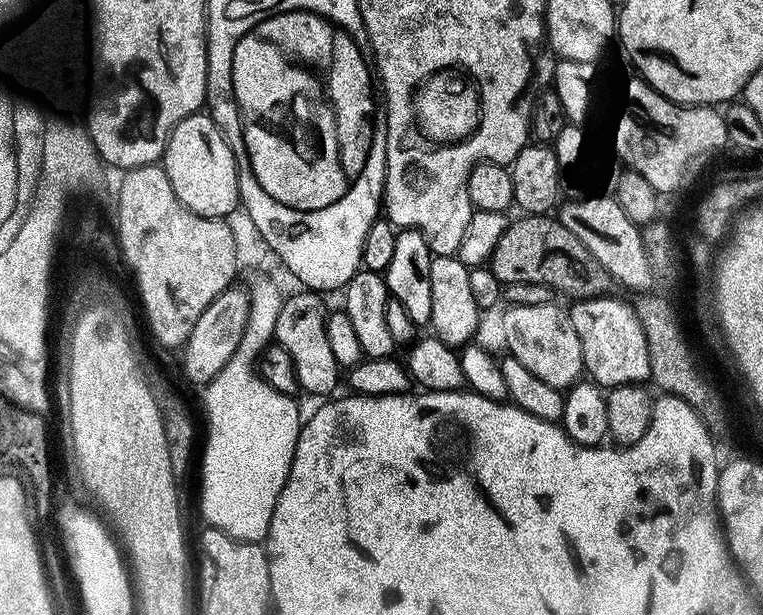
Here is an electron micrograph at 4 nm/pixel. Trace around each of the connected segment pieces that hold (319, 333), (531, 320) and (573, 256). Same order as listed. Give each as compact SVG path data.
M296 290L293 296L290 294L284 296L284 305L282 310L278 310L278 322L276 323L275 343L282 346L282 350L286 350L286 354L290 354L290 358L294 361L294 366L300 375L300 392L306 394L309 392L312 396L324 396L320 398L328 398L333 395L332 392L336 388L336 383L341 383L342 369L338 362L335 361L334 353L330 350L329 339L327 338L327 320L329 313L324 310L324 304L319 295L311 290Z
M545 302L538 306L505 307L504 344L507 355L518 358L530 374L542 378L542 382L561 390L567 390L585 375L582 358L582 342L578 342L578 330L574 330L572 317L556 304Z
M529 213L518 218L509 223L488 259L488 267L501 285L538 284L574 300L601 296L609 289L608 271L596 265L582 242L557 217Z

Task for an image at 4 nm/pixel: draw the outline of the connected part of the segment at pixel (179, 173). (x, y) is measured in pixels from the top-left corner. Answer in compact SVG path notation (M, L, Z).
M203 111L188 116L168 135L168 145L162 157L162 167L174 194L194 214L206 218L228 218L240 204L240 183L236 159L228 140L212 119Z

